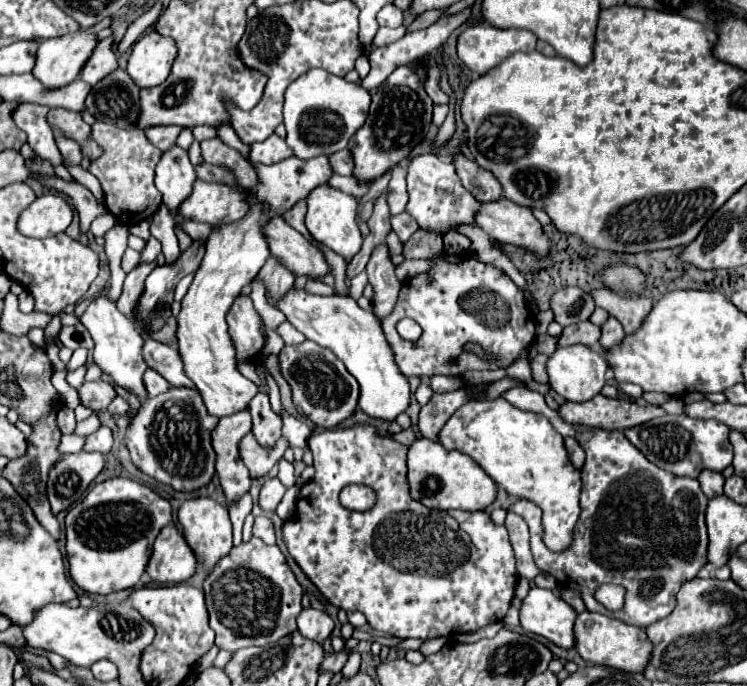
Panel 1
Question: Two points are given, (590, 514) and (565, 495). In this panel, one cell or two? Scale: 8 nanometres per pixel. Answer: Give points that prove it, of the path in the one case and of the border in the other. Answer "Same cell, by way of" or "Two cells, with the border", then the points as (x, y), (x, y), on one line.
Two cells, with the border (569, 548), (574, 538), (575, 526), (581, 515), (580, 495), (582, 480), (580, 469)

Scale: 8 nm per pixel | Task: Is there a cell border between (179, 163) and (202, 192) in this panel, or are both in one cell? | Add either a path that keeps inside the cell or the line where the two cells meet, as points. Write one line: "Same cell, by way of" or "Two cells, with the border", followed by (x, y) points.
Two cells, with the border (175, 215), (177, 213), (177, 210), (180, 209), (181, 202), (184, 202), (189, 197), (189, 194), (192, 194), (193, 184), (198, 179)

